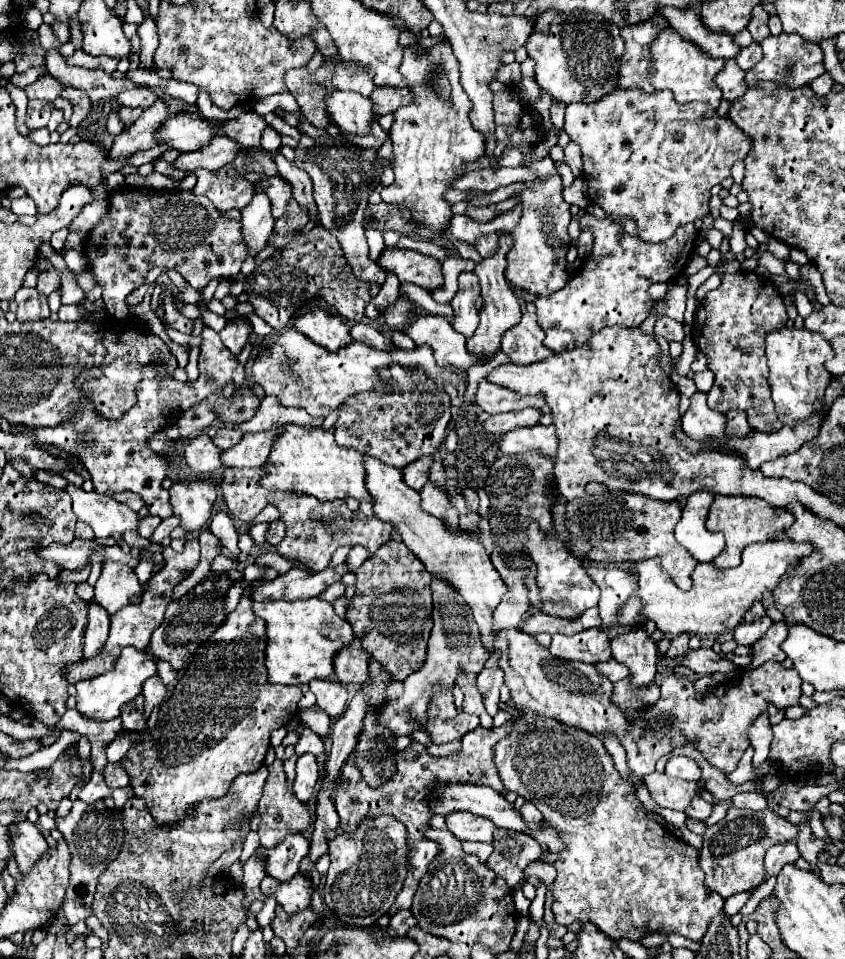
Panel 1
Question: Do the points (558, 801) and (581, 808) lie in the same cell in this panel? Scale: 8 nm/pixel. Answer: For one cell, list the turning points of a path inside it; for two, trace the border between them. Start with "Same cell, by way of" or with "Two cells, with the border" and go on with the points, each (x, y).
Same cell, by way of (569, 808)

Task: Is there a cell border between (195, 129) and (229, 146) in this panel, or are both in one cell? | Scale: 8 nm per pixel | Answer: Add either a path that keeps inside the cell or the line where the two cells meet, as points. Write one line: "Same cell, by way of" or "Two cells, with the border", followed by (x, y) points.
Two cells, with the border (182, 153), (197, 151), (198, 149), (200, 149), (200, 147), (208, 145), (210, 139), (217, 134)

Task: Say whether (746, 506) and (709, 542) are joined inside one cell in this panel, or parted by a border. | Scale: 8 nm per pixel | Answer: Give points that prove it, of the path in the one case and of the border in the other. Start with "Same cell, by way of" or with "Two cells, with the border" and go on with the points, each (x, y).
Two cells, with the border (714, 562), (714, 559), (720, 555), (726, 546), (724, 534), (710, 531), (706, 527), (706, 519), (715, 496)

